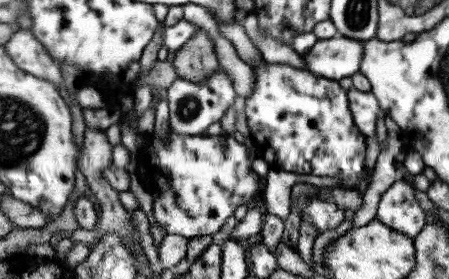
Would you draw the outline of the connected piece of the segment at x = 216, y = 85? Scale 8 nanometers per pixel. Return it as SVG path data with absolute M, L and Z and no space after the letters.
M220 66L211 76L198 83L176 77L164 91L168 104L169 131L189 136L201 135L209 124L220 122L220 118L232 106L233 98L236 96L229 76Z

